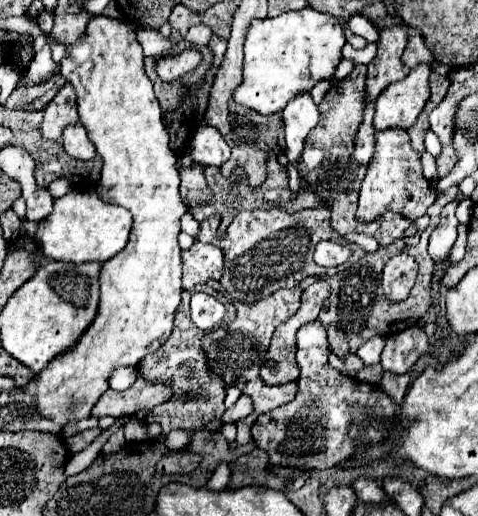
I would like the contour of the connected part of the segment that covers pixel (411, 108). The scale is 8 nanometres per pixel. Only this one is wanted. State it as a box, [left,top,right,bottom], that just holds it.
[373,65,429,131]

